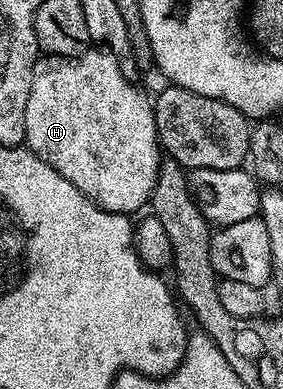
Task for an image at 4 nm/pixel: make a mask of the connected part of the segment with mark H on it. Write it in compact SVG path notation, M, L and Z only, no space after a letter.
M91 49L72 57L43 54L34 63L28 109L24 109L24 143L32 154L52 165L64 181L76 185L76 189L96 206L104 211L133 216L134 211L149 204L164 155L158 141L151 96L129 83L122 71L125 71L123 64L105 49Z

